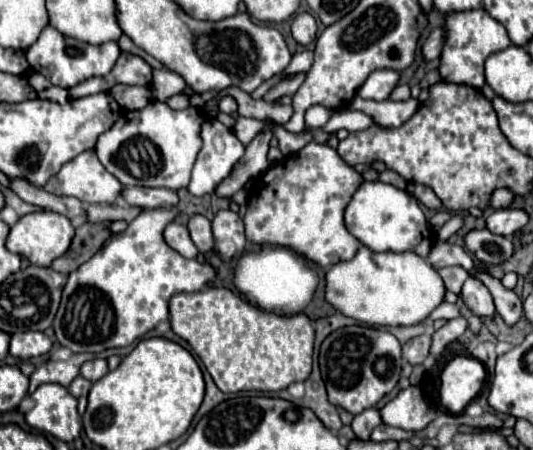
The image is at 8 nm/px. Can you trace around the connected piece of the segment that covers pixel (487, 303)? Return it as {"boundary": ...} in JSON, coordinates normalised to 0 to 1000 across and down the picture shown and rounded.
{"boundary":[[[878,616],[874,629],[871,629],[867,669],[897,704],[923,709],[931,700],[931,678],[919,660],[919,647],[901,624],[889,624],[889,616]]]}

